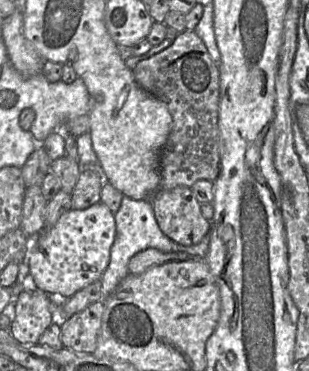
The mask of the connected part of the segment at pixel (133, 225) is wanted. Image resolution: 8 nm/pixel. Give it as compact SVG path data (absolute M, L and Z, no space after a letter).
M123 196L119 210L114 214L116 223L116 235L110 250L110 261L107 269L101 277L102 298L107 298L113 293L118 284L129 274L128 264L130 259L137 253L148 248L158 249L162 252L183 252L191 258L204 259L209 250L211 230L205 235L203 240L190 246L177 244L170 240L160 230L153 211L150 200L134 200Z

